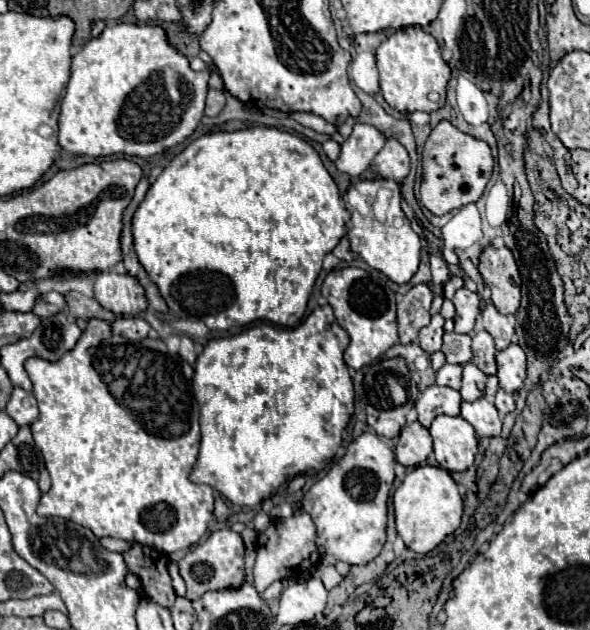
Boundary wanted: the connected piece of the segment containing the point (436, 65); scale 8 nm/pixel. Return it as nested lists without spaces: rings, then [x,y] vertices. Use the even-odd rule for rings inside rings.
[[[419,26],[393,32],[385,42],[381,42],[375,58],[381,76],[381,94],[395,110],[403,114],[411,114],[415,110],[433,112],[445,104],[445,86],[451,78],[451,70],[441,58],[437,40]]]

